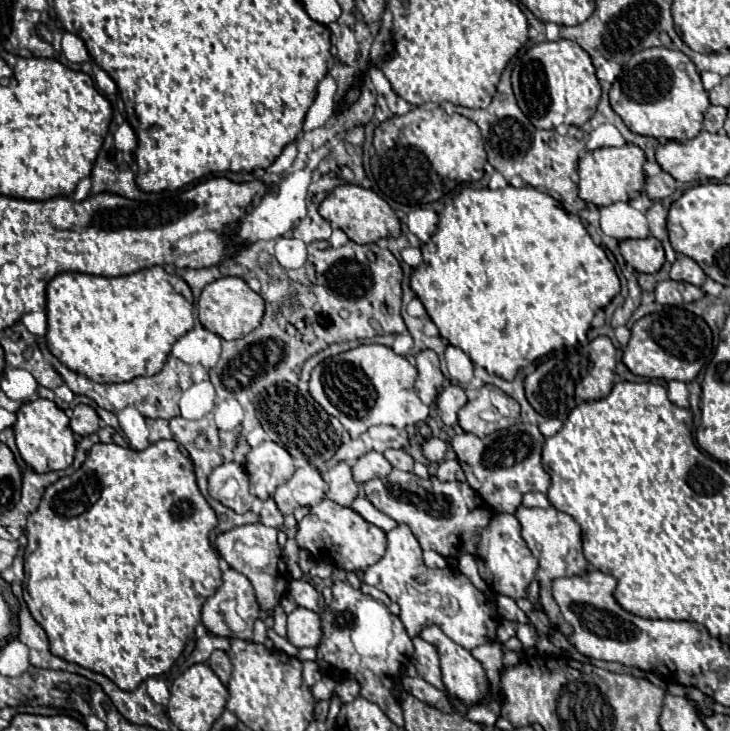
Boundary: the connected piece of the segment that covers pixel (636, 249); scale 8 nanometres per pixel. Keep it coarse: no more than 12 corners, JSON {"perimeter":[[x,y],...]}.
{"perimeter":[[654,236],[620,242],[624,260],[638,272],[654,274],[666,262]]}

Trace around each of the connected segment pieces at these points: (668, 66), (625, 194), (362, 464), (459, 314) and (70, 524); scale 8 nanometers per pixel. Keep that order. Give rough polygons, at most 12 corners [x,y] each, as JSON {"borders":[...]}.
{"borders":[[[660,46],[628,60],[610,104],[632,132],[684,142],[710,100],[694,62]],[[636,144],[588,150],[580,198],[600,206],[644,190]],[[380,452],[364,454],[352,462],[354,480],[364,484],[384,478],[392,464]],[[532,186],[462,188],[410,286],[504,380],[620,292]],[[174,440],[94,444],[26,524],[54,656],[122,690],[220,588]]]}

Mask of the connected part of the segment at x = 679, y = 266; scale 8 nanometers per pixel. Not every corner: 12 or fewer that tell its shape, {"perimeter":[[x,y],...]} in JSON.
{"perimeter":[[680,256],[670,270],[672,280],[702,286],[704,270],[692,258]]}

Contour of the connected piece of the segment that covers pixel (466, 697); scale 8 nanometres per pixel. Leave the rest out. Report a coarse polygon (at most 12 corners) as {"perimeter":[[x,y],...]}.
{"perimeter":[[428,626],[446,692],[478,704],[490,690],[484,666],[466,648]]}

